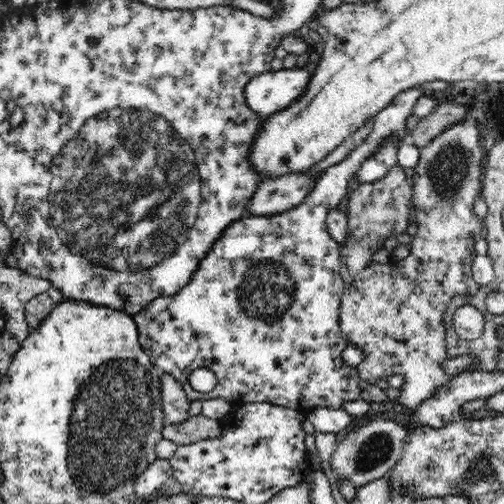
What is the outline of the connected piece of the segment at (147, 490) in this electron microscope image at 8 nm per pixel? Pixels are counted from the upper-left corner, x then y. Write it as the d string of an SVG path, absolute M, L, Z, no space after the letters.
M156 458L152 464L134 482L134 492L139 499L150 497L171 482L173 476L172 465L168 459Z

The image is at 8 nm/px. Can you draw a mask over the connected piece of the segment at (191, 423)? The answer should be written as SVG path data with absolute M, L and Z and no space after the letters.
M201 412L191 415L182 424L164 422L162 438L171 440L177 445L190 444L192 441L202 440L208 436L218 436L222 432L221 421L204 416Z

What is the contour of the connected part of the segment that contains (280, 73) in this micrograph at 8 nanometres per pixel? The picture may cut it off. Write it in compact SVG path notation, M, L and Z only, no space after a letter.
M296 66L262 73L246 86L246 101L250 108L268 118L297 102L308 91L311 78L307 69Z

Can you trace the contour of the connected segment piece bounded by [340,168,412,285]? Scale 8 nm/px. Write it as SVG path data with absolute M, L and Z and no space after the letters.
M400 168L389 169L379 180L370 183L360 183L360 190L352 194L352 200L348 196L348 218L346 218L347 228L350 228L350 236L348 244L356 244L356 246L341 246L341 278L347 285L354 283L355 277L359 276L361 271L368 268L368 262L372 260L372 250L382 248L382 240L386 236L392 236L396 232L404 232L408 226L408 216L410 216L410 186L406 184L406 179L410 178L410 174L404 176L404 172Z

